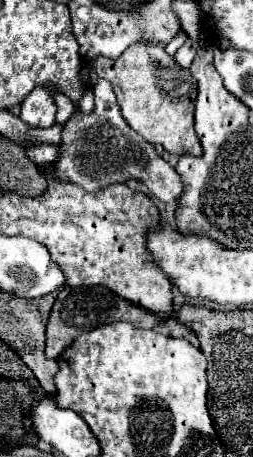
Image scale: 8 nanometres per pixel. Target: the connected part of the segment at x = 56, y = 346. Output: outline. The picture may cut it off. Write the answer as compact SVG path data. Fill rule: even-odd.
M65 286L53 308L51 308L51 316L49 316L49 324L47 324L47 340L45 340L45 356L47 358L57 358L79 334L93 330L97 326L103 324L111 324L117 320L125 320L131 322L139 328L155 328L157 324L163 322L161 316L155 316L155 312L147 312L145 308L139 308L135 304L131 304L129 300L123 300L119 296L115 296L115 292L111 292L109 288L103 286L95 286L95 288L71 288Z

